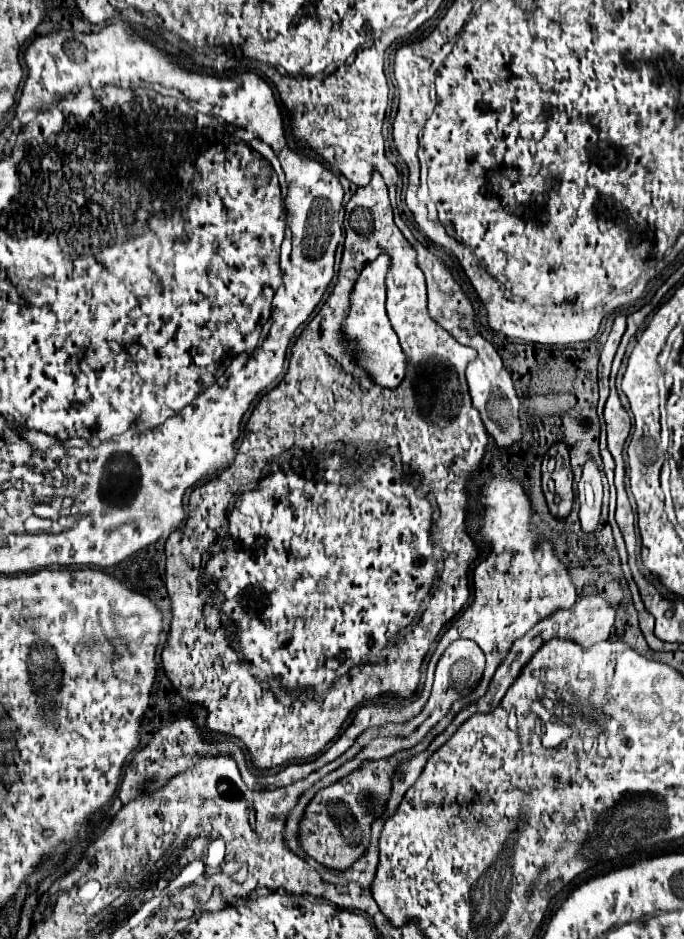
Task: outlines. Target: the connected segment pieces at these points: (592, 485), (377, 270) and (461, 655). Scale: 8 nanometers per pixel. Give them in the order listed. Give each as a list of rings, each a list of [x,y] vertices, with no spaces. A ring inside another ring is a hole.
[[[593,458],[587,460],[587,464],[583,466],[583,476],[577,484],[577,496],[579,496],[579,504],[581,504],[581,512],[579,512],[581,528],[585,532],[593,532],[599,524],[601,496],[603,496],[601,470]]]
[[[385,252],[375,262],[363,268],[359,280],[355,282],[355,290],[351,294],[351,312],[343,322],[343,330],[345,336],[359,340],[359,348],[357,348],[357,356],[361,360],[359,364],[367,368],[371,378],[385,388],[397,388],[407,372],[407,356],[401,350],[397,334],[391,328],[391,322],[385,312],[385,296],[387,296],[385,278],[389,266],[391,266],[391,256]]]
[[[455,640],[447,646],[447,650],[443,652],[443,656],[437,662],[437,670],[435,670],[435,682],[431,688],[431,696],[429,702],[425,704],[425,708],[421,712],[433,714],[436,711],[447,711],[446,706],[451,708],[451,702],[455,702],[459,696],[465,696],[483,676],[483,666],[485,666],[485,658],[481,648],[471,642],[471,640]],[[465,678],[465,680],[463,680]]]

